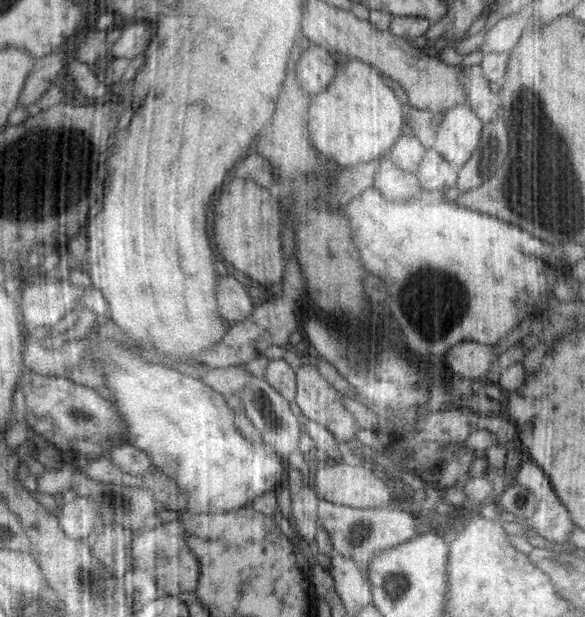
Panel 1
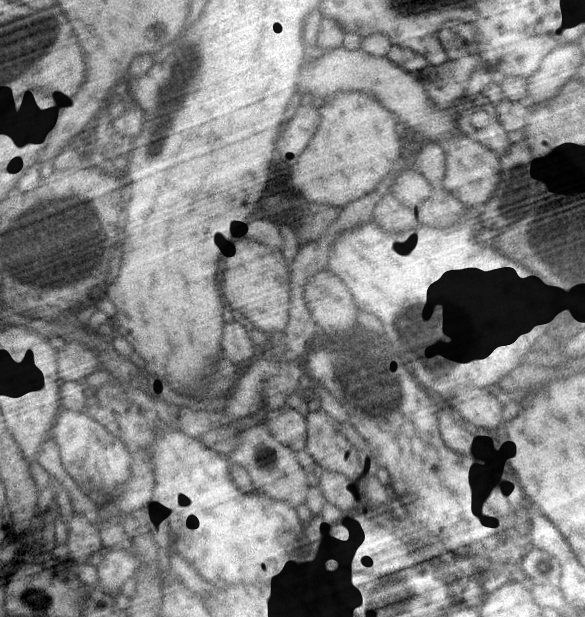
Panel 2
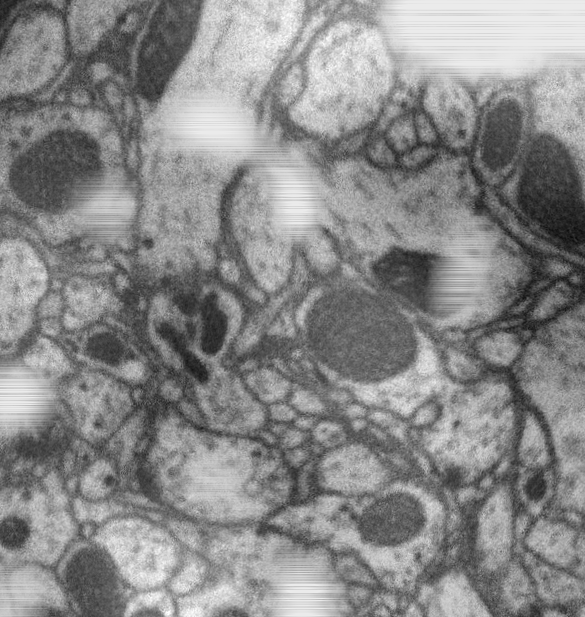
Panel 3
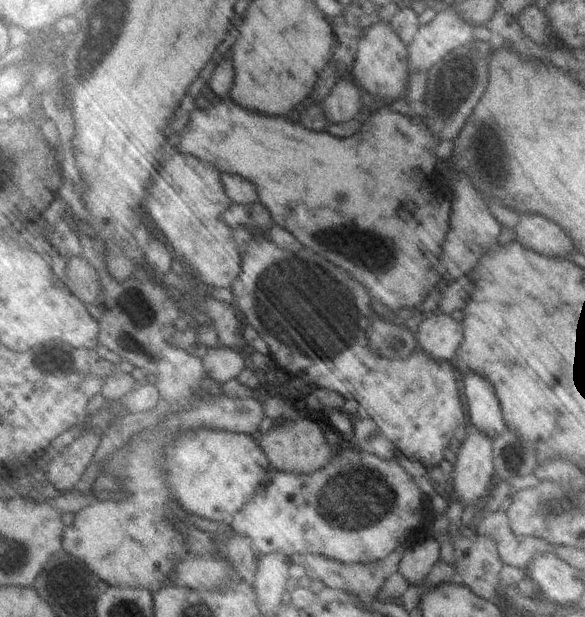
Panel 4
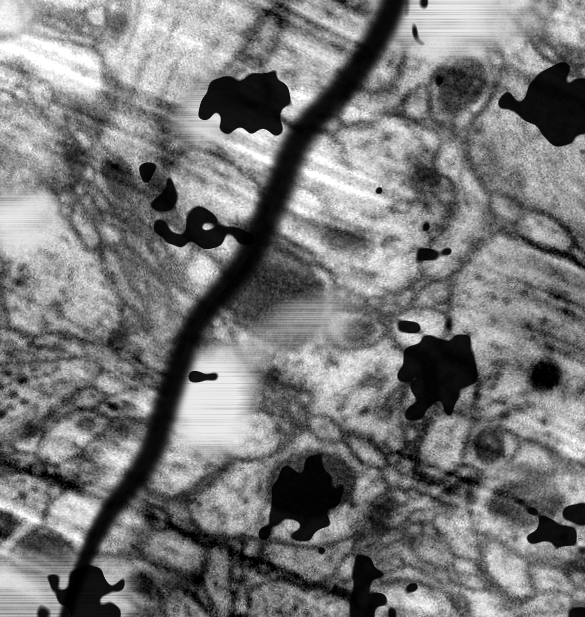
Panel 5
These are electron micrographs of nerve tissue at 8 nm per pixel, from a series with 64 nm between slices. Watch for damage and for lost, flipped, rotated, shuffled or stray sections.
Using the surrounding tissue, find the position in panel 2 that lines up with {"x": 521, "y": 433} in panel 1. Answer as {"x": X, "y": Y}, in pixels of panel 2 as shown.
{"x": 527, "y": 489}

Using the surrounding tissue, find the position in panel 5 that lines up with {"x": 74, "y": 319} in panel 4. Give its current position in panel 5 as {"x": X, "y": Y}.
{"x": 93, "y": 308}

